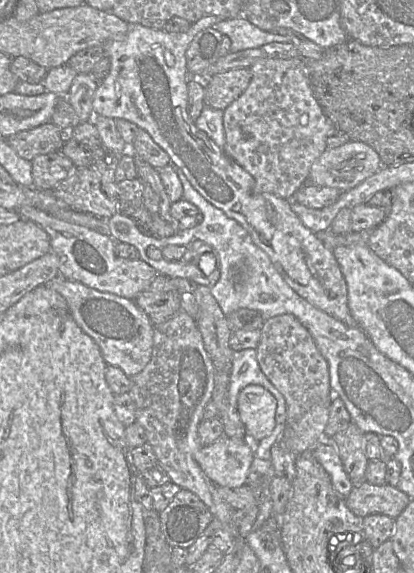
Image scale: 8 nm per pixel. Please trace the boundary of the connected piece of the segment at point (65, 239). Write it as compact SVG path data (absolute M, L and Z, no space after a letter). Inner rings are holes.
M22 206L16 211L21 219L34 222L49 235L50 252L59 258L59 277L63 279L134 300L158 275L153 267L139 258L129 260L118 257L114 252L115 240L102 231L63 221L31 206Z

